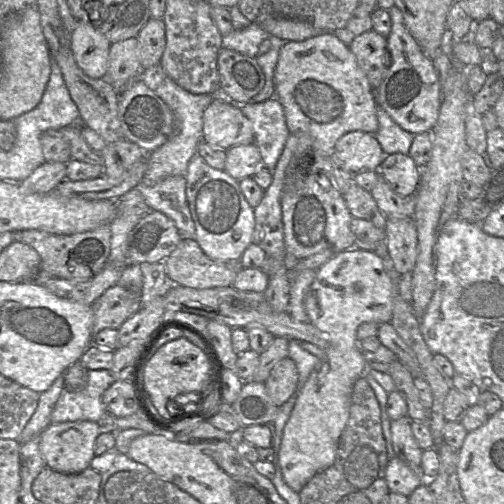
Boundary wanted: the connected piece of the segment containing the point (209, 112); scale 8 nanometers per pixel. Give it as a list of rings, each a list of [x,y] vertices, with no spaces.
[[[222,95],[215,96],[203,113],[203,140],[224,150],[254,143],[252,124],[240,106]]]

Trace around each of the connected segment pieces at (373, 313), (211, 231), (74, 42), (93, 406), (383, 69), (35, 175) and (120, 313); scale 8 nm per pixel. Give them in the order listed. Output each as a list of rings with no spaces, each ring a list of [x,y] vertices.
[[[353,247],[334,254],[316,270],[316,276],[304,297],[309,322],[328,336],[325,354],[319,359],[297,397],[284,427],[279,449],[279,464],[285,483],[299,493],[318,472],[329,468],[335,461],[338,442],[349,418],[351,395],[355,381],[367,371],[366,361],[356,331],[364,322],[378,325],[390,323],[392,318],[394,283],[387,271],[386,261],[375,252]]]
[[[194,154],[188,163],[186,199],[195,226],[194,240],[211,259],[237,262],[252,243],[255,227],[254,208],[245,199],[239,180],[224,170],[210,167],[203,158]]]
[[[77,21],[76,26],[69,34],[69,43],[76,64],[84,74],[94,79],[101,79],[105,77],[111,44],[99,31],[98,25]]]
[[[88,370],[88,381],[84,389],[69,391],[63,388],[51,412],[51,423],[92,421],[100,426],[101,432],[115,432],[113,431],[113,423],[117,417],[114,417],[106,410],[102,401],[103,392],[113,382],[112,373],[108,370]]]
[[[369,30],[356,35],[349,44],[358,65],[365,72],[373,89],[378,88],[391,65],[387,37]]]
[[[44,161],[30,176],[18,182],[24,192],[47,193],[66,177],[66,163]]]
[[[118,284],[105,290],[92,304],[93,336],[103,329],[118,329],[141,307],[141,291]]]

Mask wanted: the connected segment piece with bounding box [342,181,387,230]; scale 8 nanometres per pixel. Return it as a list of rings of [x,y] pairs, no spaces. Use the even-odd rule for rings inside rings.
[[[352,181],[343,198],[353,218],[370,221],[375,227],[384,230],[386,216],[379,210],[372,194]]]

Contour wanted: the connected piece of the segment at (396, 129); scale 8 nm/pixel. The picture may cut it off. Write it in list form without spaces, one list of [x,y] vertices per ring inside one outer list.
[[[381,107],[377,108],[379,123],[378,131],[374,134],[383,152],[387,155],[393,153],[409,154],[414,136],[402,129],[389,114]]]

